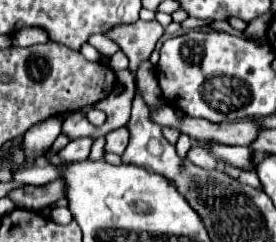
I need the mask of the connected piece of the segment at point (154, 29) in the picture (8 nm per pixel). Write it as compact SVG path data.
M136 21L134 25L118 25L112 29L112 33L106 33L112 41L116 41L122 51L126 53L130 65L130 73L134 75L136 81L136 71L140 67L140 63L148 61L158 39L164 35L164 29L158 21Z

